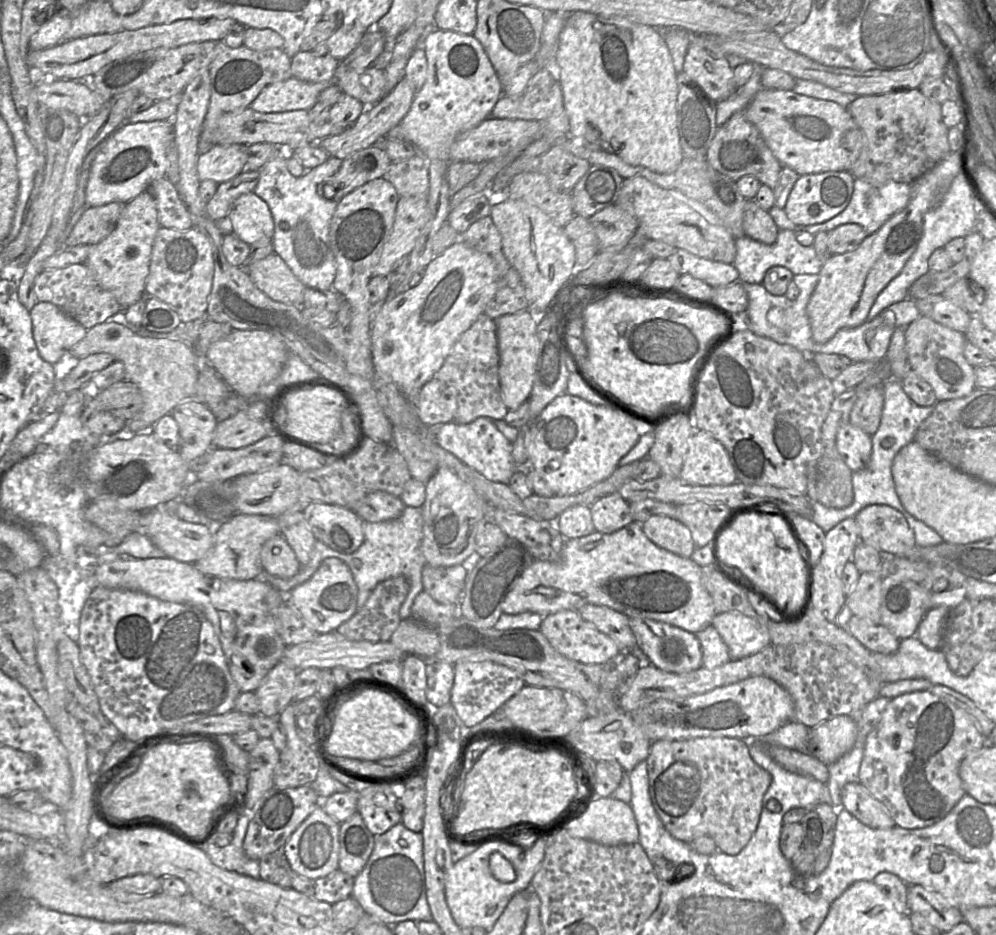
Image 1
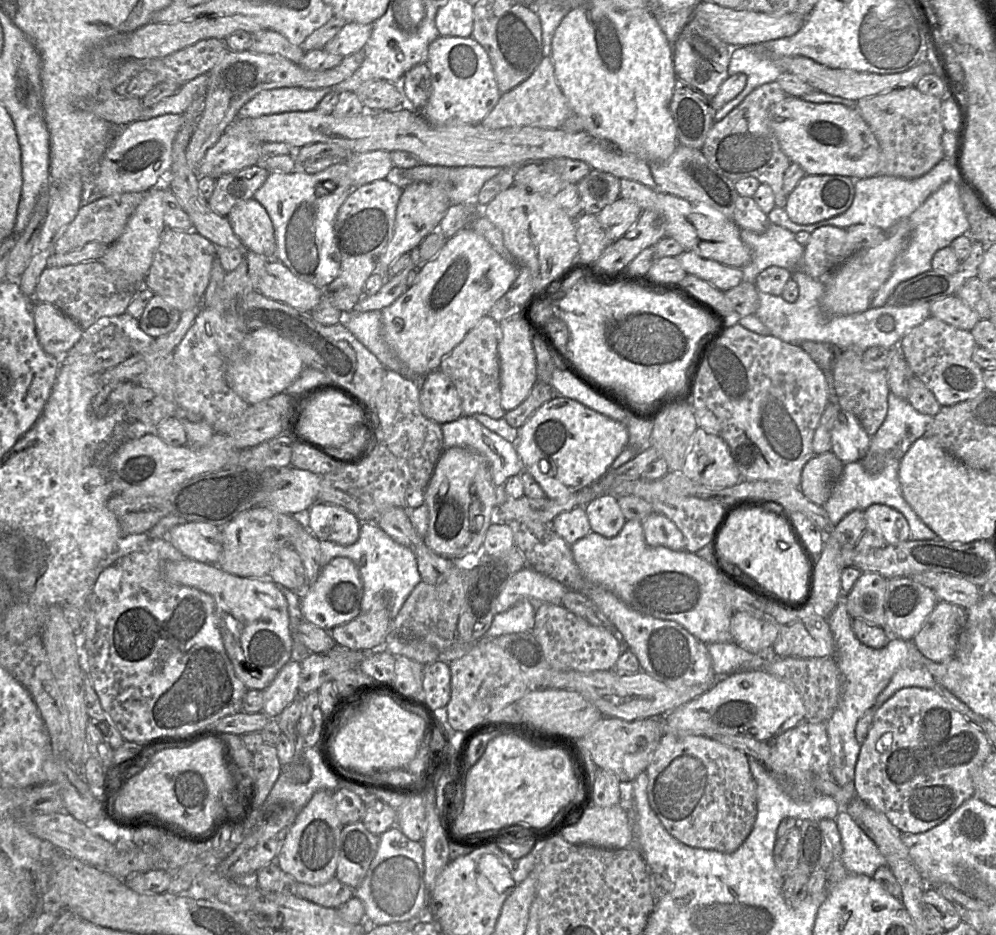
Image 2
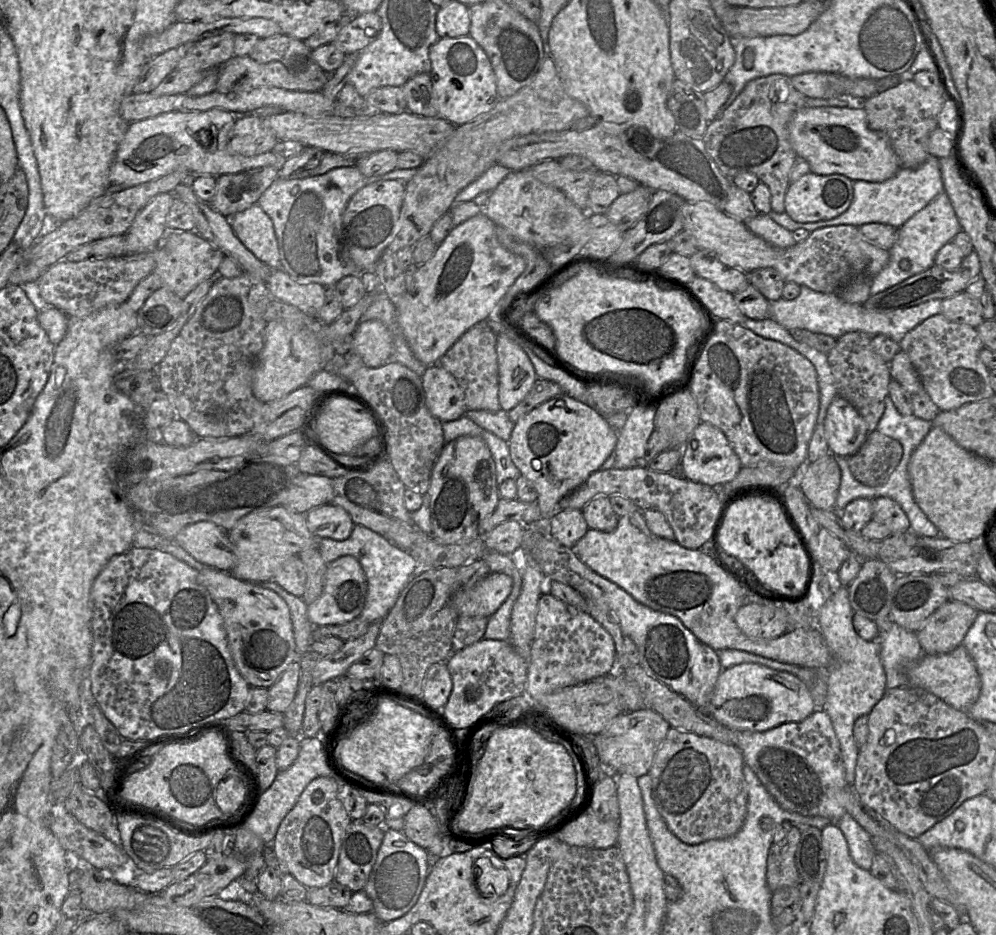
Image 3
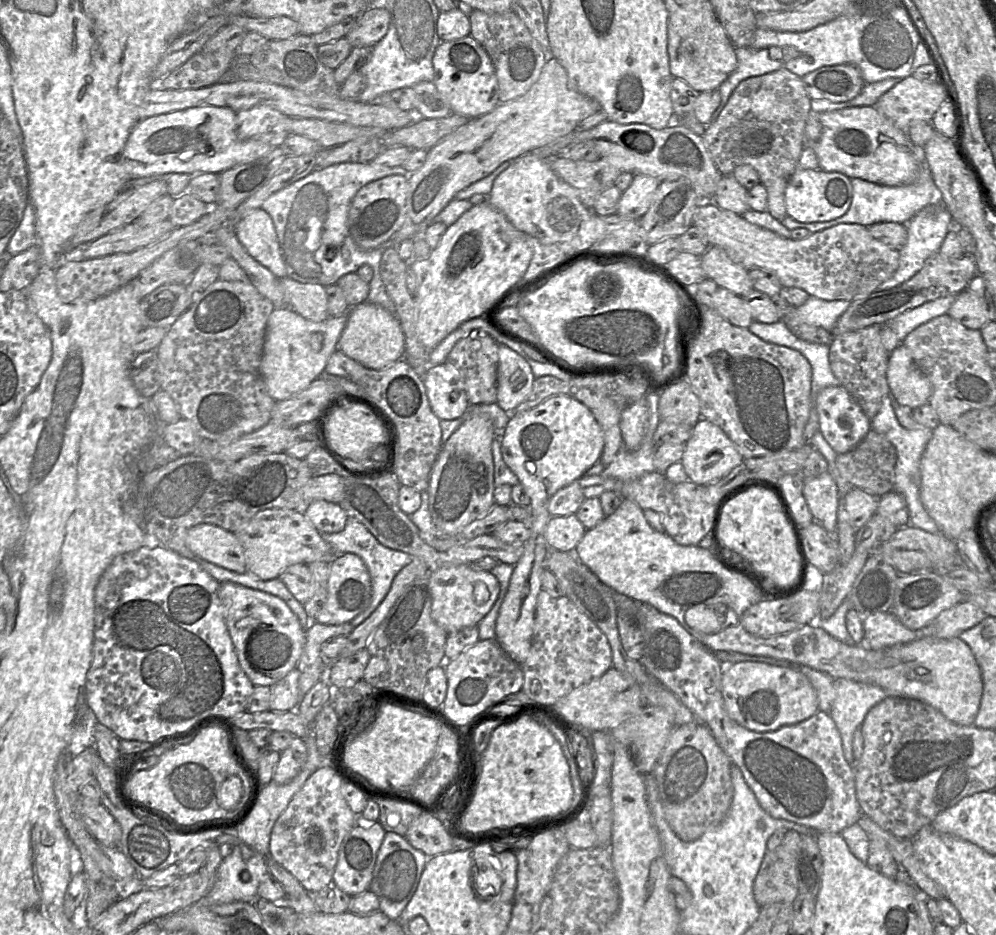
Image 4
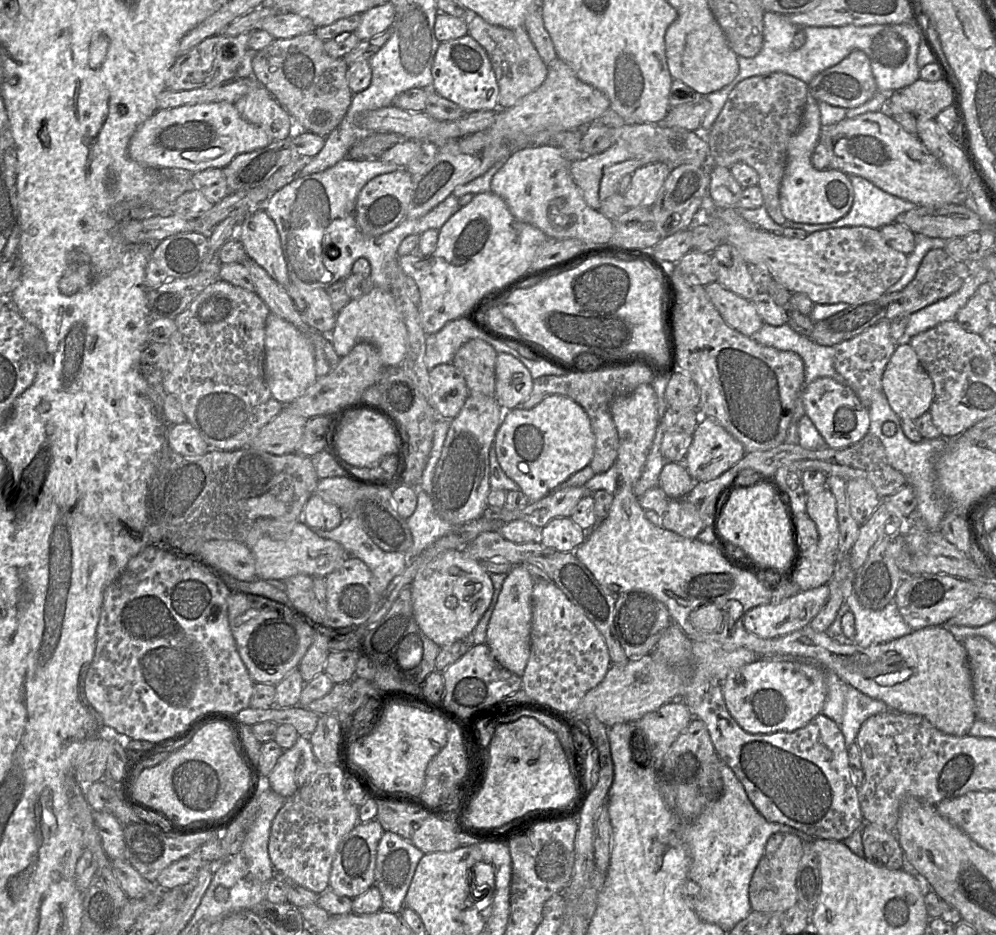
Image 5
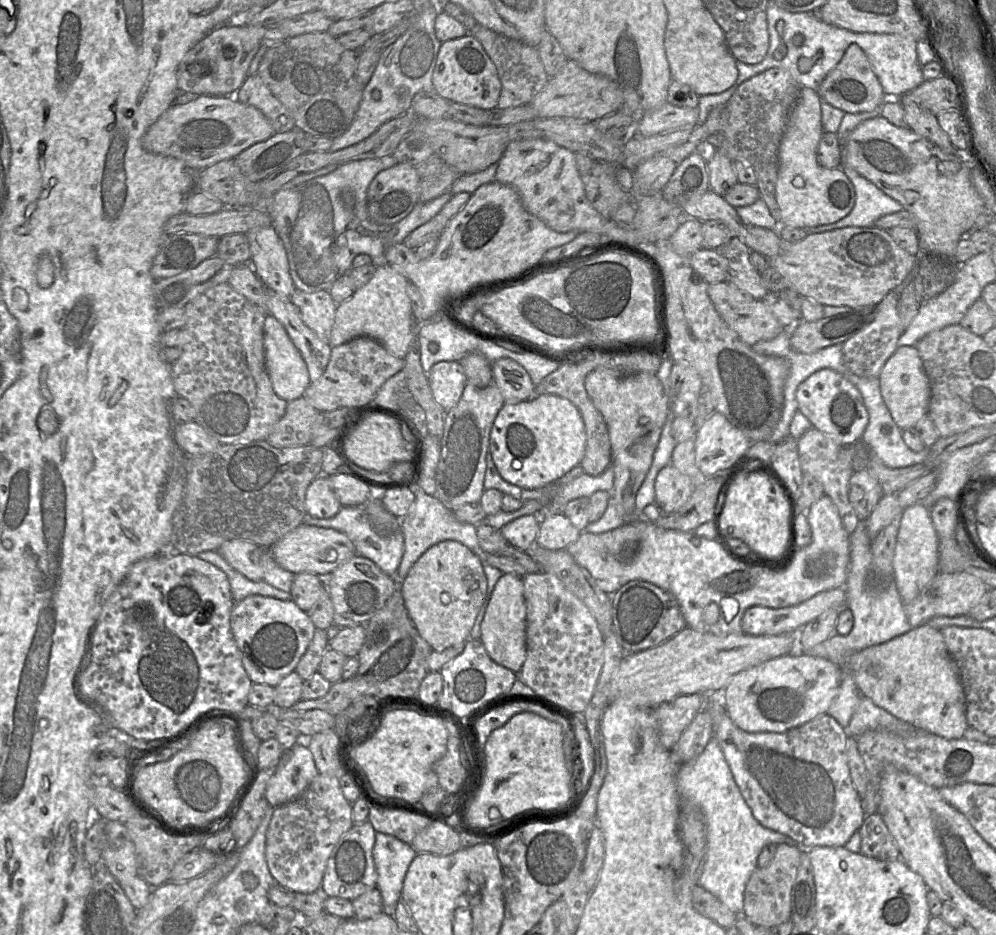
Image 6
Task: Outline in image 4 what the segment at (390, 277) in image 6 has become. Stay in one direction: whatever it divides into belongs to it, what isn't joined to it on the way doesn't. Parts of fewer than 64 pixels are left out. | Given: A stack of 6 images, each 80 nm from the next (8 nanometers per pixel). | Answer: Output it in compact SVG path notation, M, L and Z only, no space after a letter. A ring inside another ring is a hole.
M364 302L349 309L347 324L339 338L338 350L366 368L383 370L404 358L404 333L395 314Z

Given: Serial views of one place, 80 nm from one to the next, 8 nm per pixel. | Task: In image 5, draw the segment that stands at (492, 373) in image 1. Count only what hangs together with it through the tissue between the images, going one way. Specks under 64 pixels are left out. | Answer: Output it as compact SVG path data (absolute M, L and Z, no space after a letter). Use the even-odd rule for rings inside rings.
M473 339L459 348L451 363L463 374L469 394L494 396L496 358L490 344Z

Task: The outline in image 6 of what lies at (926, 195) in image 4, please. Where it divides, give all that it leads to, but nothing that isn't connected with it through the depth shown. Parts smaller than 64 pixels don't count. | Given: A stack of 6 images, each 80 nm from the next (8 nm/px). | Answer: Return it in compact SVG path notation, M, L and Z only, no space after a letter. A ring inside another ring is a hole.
M852 168L845 173L854 186L855 203L844 218L825 225L800 228L809 233L821 233L845 227L870 227L882 216L903 210L902 205L886 195L871 181Z

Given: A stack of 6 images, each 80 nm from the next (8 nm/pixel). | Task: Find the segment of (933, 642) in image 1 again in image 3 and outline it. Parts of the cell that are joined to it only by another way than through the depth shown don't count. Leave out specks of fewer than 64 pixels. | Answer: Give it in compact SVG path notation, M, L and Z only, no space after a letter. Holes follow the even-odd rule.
M946 601L916 632L924 654L946 654L960 646L978 614L963 602Z

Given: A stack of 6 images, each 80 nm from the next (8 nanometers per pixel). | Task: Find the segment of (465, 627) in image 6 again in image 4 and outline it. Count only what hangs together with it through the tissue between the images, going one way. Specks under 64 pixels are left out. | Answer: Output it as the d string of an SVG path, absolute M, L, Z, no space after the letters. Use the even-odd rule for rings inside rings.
M465 564L429 572L429 589L432 598L431 616L441 628L451 634L478 625L497 600L500 586L490 571L475 570L471 565Z

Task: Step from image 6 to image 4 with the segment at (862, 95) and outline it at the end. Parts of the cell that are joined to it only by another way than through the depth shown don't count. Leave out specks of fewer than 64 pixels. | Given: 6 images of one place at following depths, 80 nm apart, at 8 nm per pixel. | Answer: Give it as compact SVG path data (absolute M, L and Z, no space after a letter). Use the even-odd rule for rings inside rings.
M851 64L822 67L806 74L801 79L811 100L827 99L837 103L854 99L866 84L859 69Z

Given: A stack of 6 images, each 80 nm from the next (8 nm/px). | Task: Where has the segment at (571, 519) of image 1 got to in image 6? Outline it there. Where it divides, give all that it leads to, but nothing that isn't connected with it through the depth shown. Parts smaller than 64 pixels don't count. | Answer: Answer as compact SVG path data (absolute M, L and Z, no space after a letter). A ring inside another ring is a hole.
M563 513L551 514L539 524L535 543L550 550L565 550L580 533Z

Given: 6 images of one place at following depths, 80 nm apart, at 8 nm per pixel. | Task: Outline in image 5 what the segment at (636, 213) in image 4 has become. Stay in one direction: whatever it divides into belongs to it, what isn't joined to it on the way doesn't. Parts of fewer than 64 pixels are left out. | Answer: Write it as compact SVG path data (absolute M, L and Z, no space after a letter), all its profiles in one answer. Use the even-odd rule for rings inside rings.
M654 162L636 169L632 174L630 186L624 194L627 208L651 208L671 168L665 162Z

